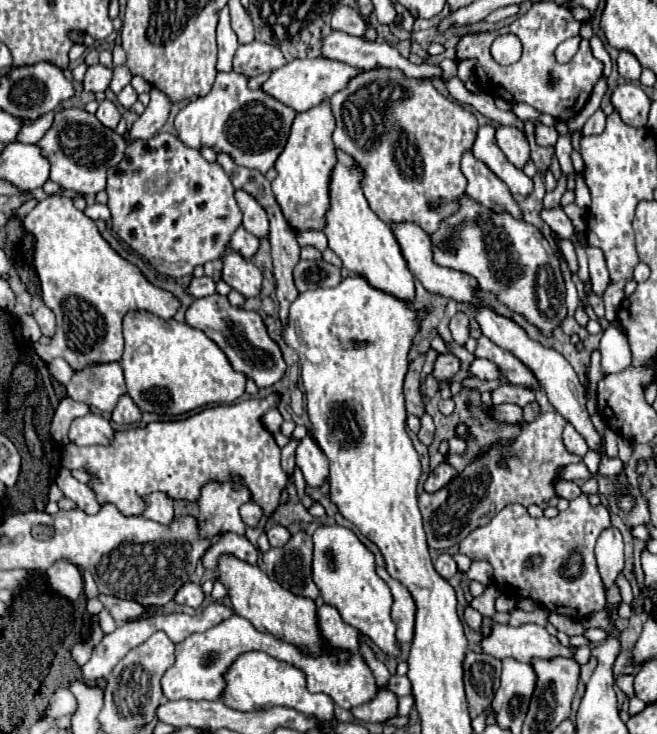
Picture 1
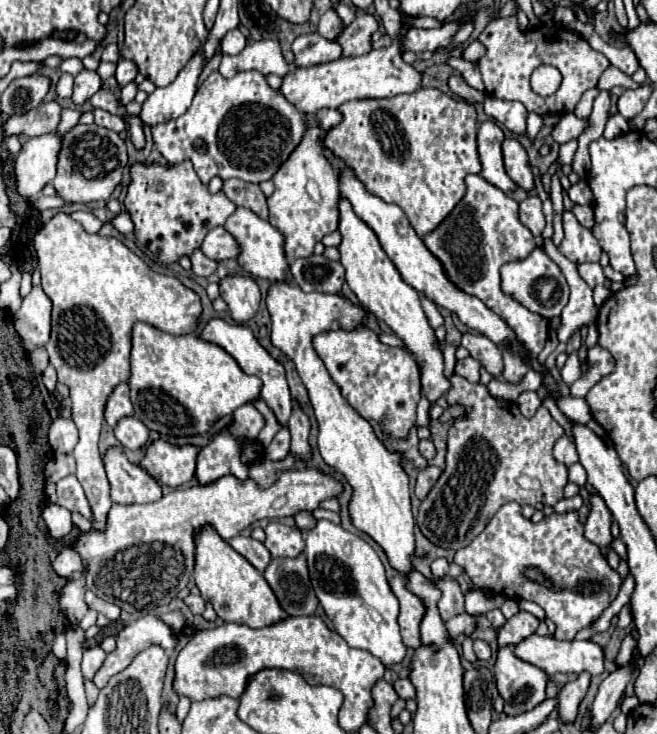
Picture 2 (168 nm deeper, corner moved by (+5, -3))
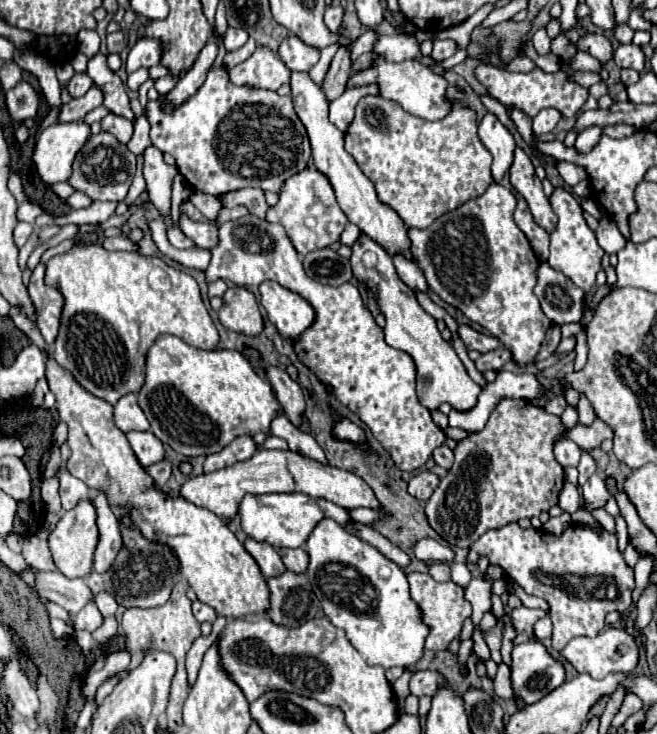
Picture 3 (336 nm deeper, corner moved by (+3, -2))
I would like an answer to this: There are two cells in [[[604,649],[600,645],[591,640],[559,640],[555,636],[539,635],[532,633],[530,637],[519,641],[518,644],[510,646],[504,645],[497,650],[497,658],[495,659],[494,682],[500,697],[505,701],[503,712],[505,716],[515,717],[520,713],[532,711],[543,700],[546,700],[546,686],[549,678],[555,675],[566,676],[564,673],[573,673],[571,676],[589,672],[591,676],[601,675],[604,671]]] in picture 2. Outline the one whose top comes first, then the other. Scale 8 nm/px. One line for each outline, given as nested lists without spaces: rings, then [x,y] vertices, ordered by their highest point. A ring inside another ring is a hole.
[[[536,632],[513,645],[512,650],[515,657],[539,667],[549,678],[555,675],[566,676],[564,673],[573,673],[571,676],[575,676],[582,672],[598,676],[604,671],[604,649],[591,640],[559,640],[555,636],[539,635]]]
[[[510,645],[500,647],[496,657],[494,682],[505,701],[505,716],[515,717],[527,713],[546,700],[549,676],[545,671],[515,657]]]

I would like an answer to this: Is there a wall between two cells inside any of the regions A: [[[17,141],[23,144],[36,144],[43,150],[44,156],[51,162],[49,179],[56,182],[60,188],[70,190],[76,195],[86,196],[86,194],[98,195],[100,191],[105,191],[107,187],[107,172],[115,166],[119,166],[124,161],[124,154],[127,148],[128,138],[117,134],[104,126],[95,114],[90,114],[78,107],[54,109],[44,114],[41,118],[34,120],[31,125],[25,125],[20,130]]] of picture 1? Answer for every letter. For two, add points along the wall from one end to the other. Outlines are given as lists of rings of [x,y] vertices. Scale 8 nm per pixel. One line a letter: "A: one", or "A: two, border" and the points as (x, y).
A: two, border (59, 109), (51, 125), (38, 142)

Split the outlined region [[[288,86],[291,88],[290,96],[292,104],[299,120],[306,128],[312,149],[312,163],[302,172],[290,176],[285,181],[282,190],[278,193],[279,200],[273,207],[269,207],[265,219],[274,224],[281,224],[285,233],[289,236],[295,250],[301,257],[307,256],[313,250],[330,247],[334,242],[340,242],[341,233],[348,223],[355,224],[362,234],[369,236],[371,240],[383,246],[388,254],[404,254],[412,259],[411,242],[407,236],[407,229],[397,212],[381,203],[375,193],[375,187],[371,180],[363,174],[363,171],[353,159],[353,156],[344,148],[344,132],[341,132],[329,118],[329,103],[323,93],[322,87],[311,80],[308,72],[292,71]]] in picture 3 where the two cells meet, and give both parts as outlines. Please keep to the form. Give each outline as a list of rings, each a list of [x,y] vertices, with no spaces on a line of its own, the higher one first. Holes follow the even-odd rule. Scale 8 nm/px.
[[[292,71],[288,86],[291,88],[292,104],[299,120],[306,128],[312,149],[312,163],[318,172],[326,176],[333,188],[338,207],[348,218],[348,223],[355,224],[362,234],[383,246],[388,254],[404,254],[412,259],[411,242],[407,236],[407,229],[397,212],[381,203],[375,193],[371,180],[344,148],[344,132],[341,132],[329,118],[329,103],[322,87],[311,80],[308,72]]]
[[[307,167],[302,172],[290,176],[278,196],[277,204],[269,207],[265,219],[283,226],[285,233],[301,257],[307,256],[313,250],[327,248],[334,242],[340,242],[341,233],[348,224],[348,218],[338,207],[329,180],[315,167]]]

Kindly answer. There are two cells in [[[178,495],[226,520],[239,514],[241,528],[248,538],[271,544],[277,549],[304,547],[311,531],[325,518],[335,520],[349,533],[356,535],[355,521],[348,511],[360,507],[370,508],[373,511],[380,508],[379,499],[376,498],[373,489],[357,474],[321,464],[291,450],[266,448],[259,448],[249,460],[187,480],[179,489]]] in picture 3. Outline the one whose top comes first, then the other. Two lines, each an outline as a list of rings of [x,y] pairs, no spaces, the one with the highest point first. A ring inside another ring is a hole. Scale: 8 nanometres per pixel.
[[[259,448],[249,460],[244,460],[222,470],[204,473],[191,478],[179,489],[178,495],[214,512],[226,520],[238,514],[239,504],[245,494],[300,493],[312,498],[322,498],[346,510],[380,508],[373,489],[357,474],[324,465],[291,450]]]
[[[269,493],[245,494],[238,510],[241,528],[248,538],[257,542],[271,544],[274,548],[301,548],[304,547],[311,531],[318,522],[325,518],[335,520],[337,524],[346,528],[349,533],[356,535],[354,518],[346,508],[341,508],[333,502],[322,498],[312,498],[300,493]]]

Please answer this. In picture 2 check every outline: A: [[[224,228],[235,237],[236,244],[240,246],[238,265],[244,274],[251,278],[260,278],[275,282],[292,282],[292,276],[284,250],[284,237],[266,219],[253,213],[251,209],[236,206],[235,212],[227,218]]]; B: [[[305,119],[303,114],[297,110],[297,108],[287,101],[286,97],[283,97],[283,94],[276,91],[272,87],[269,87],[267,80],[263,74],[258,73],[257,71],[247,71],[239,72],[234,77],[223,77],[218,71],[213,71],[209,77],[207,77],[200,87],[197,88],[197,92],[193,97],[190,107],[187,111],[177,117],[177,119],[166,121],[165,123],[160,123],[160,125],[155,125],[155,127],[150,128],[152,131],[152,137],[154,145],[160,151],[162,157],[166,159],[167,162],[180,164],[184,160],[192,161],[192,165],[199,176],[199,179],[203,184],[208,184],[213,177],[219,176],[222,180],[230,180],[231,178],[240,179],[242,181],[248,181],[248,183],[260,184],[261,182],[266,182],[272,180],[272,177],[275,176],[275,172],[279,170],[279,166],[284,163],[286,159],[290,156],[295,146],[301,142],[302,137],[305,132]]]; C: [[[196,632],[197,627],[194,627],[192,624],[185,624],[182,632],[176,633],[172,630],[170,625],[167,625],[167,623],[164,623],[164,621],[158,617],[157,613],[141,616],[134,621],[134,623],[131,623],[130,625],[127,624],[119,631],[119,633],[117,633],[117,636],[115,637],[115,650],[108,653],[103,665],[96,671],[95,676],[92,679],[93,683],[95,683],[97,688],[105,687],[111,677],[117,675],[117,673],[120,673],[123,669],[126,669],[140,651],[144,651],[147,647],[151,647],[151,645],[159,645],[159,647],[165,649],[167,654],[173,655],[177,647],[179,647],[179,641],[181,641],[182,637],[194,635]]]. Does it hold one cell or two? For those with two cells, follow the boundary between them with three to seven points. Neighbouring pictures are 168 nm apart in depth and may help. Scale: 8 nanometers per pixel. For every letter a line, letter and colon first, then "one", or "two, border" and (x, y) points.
A: one
B: one
C: one

